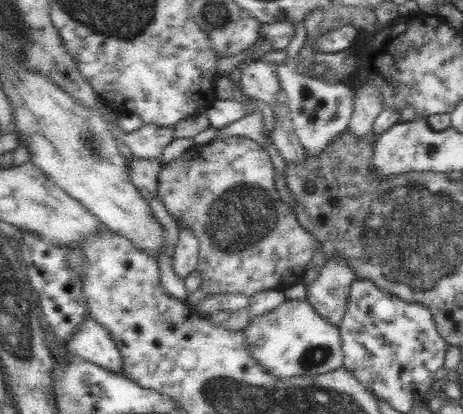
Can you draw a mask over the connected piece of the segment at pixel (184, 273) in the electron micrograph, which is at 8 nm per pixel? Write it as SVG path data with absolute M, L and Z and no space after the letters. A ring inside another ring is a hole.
M182 228L179 233L176 252L174 255L174 269L178 277L188 279L194 271L199 269L202 240L192 228Z

